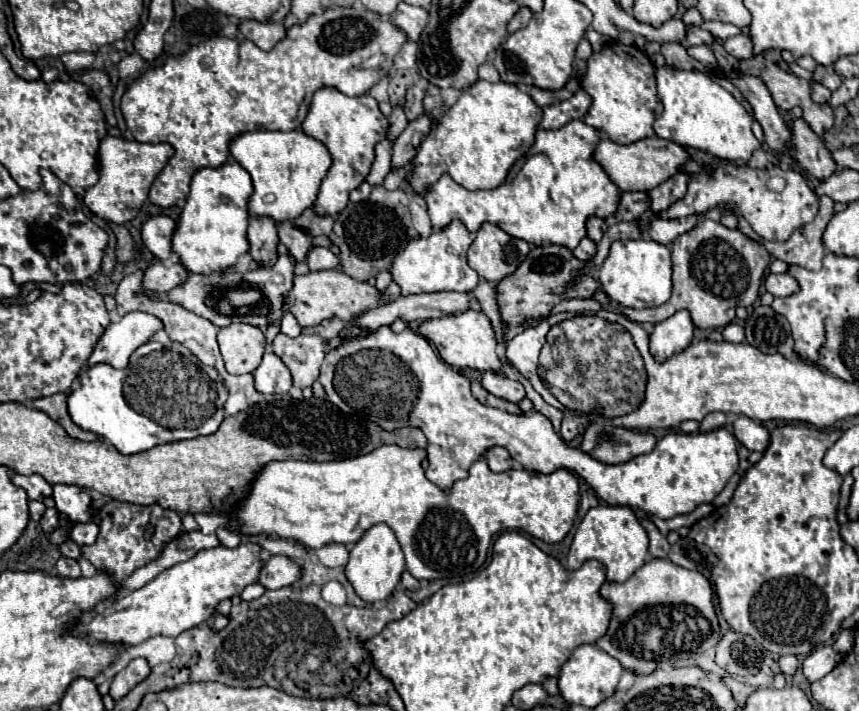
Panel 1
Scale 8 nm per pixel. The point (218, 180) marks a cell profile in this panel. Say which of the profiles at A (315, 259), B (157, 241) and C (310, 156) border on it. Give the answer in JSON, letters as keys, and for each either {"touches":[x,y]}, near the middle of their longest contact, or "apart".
{"A":"apart","B":{"touches":[170,237]},"C":{"touches":[251,182]}}

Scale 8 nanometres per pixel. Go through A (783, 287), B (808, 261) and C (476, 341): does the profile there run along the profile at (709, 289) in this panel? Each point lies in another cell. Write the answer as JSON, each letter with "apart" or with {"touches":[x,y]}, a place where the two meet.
{"A":{"touches":[762,280]},"B":{"touches":[756,240]},"C":"apart"}

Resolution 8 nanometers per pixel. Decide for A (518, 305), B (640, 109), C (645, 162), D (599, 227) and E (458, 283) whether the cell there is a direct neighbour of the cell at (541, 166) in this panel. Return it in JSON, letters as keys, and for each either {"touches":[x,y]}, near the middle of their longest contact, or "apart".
{"A":{"touches":[553,244]},"B":{"touches":[593,127]},"C":{"touches":[603,167]},"D":{"touches":[594,216]},"E":{"touches":[451,221]}}

